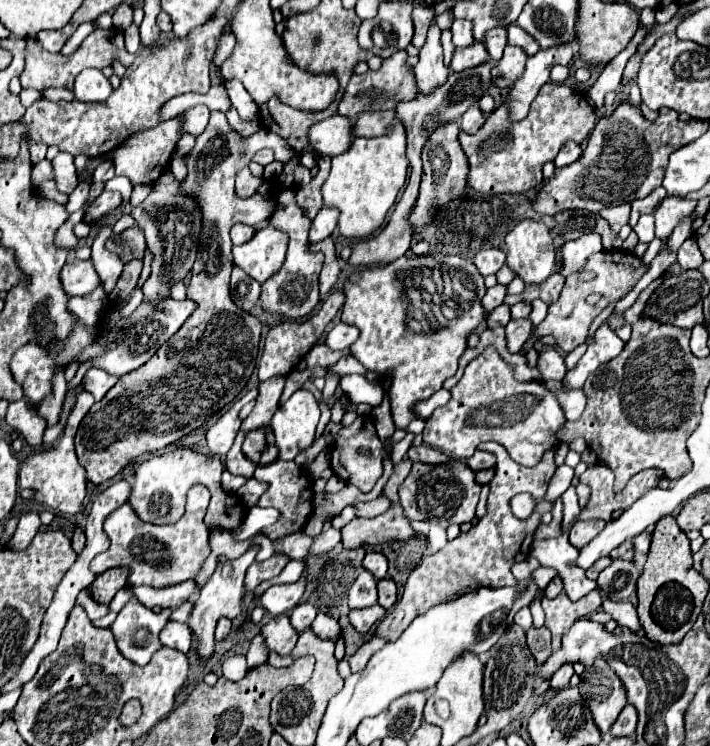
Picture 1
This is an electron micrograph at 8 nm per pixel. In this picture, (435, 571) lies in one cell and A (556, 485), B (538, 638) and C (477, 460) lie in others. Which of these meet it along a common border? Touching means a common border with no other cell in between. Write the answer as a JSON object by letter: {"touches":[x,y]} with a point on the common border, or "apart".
{"A":{"touches":[546,488]},"B":"apart","C":{"touches":[492,455]}}

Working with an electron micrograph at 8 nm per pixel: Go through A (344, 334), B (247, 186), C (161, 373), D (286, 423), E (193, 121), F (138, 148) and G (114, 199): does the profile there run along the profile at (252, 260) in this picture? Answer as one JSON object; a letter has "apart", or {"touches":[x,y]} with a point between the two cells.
{"A":"apart","B":"apart","C":{"touches":[232,256]},"D":"apart","E":"apart","F":"apart","G":"apart"}

